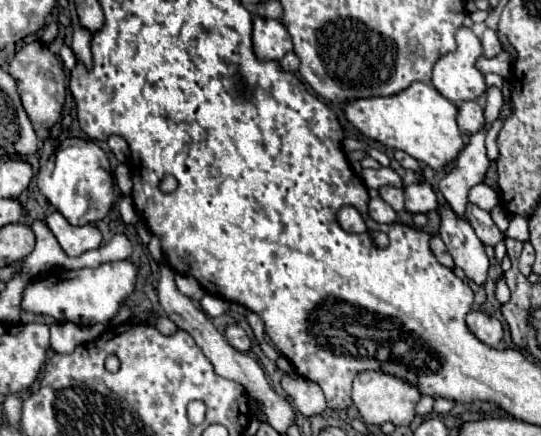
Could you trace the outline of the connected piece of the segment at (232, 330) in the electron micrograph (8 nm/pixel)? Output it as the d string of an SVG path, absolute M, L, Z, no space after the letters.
M230 324L224 328L224 336L228 340L228 344L240 352L248 352L250 350L250 338L248 334L238 326L238 324Z

